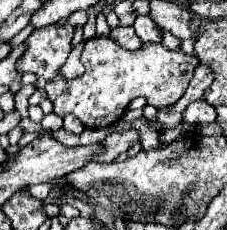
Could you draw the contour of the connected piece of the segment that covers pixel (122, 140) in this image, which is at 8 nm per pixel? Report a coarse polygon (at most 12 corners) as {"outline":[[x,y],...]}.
{"outline":[[126,128],[104,138],[108,154],[98,162],[112,162],[120,152],[142,144],[140,130]]}

